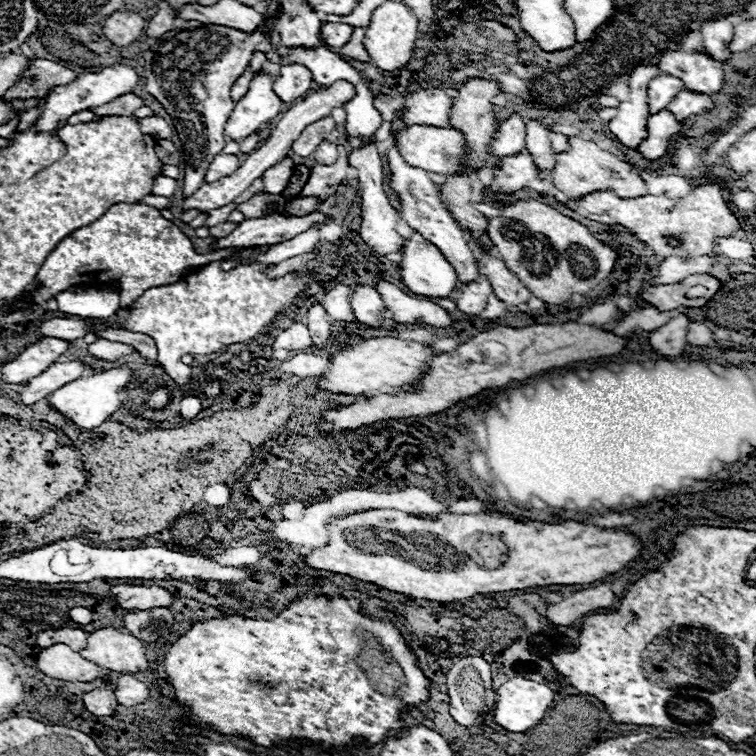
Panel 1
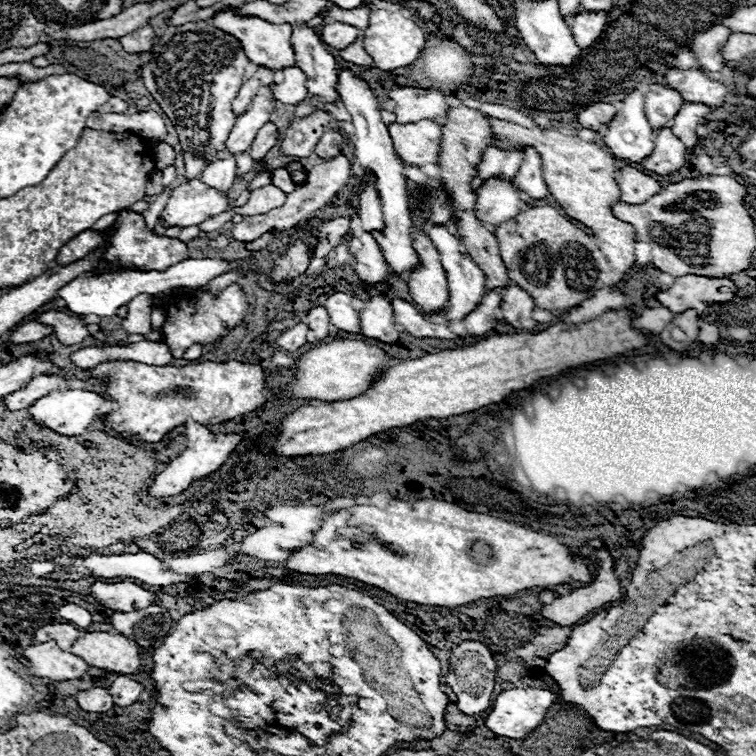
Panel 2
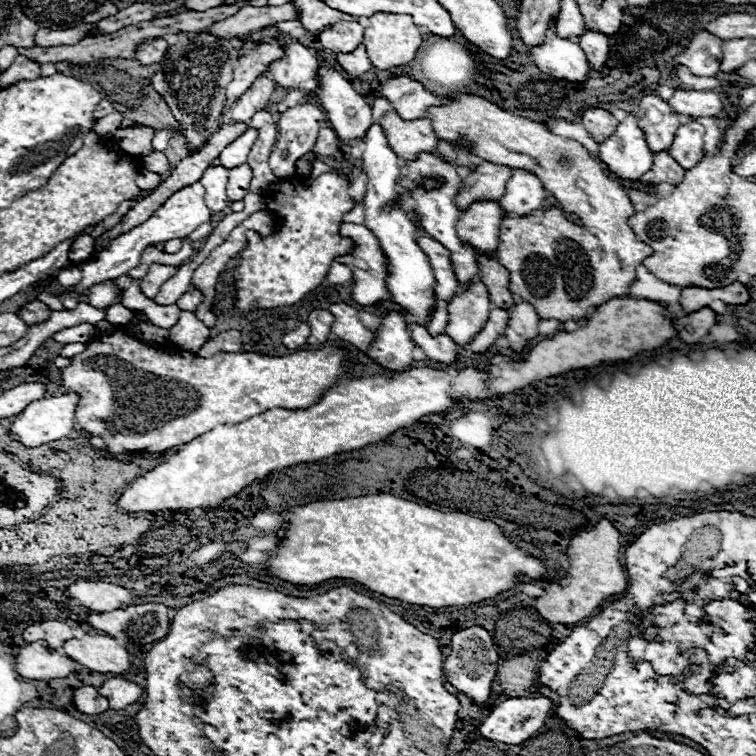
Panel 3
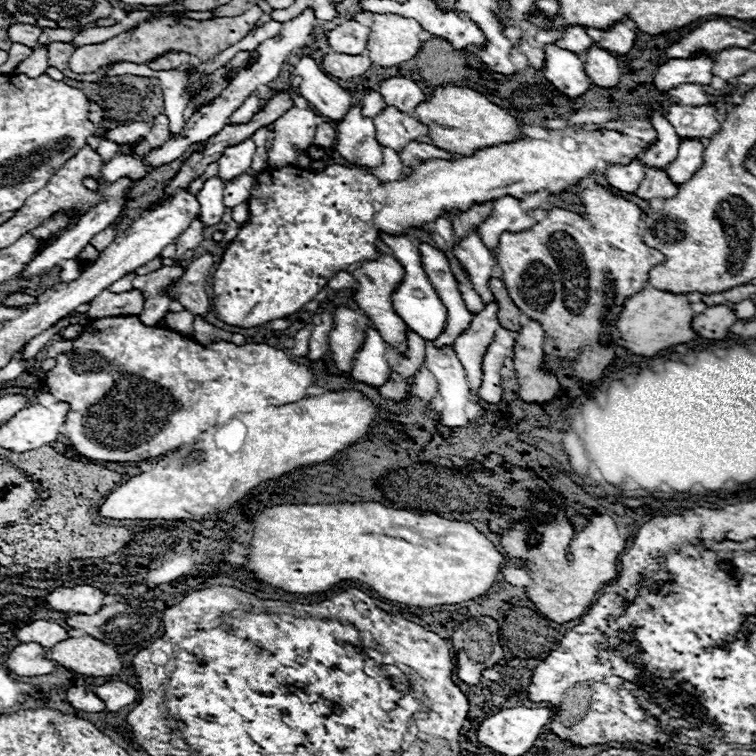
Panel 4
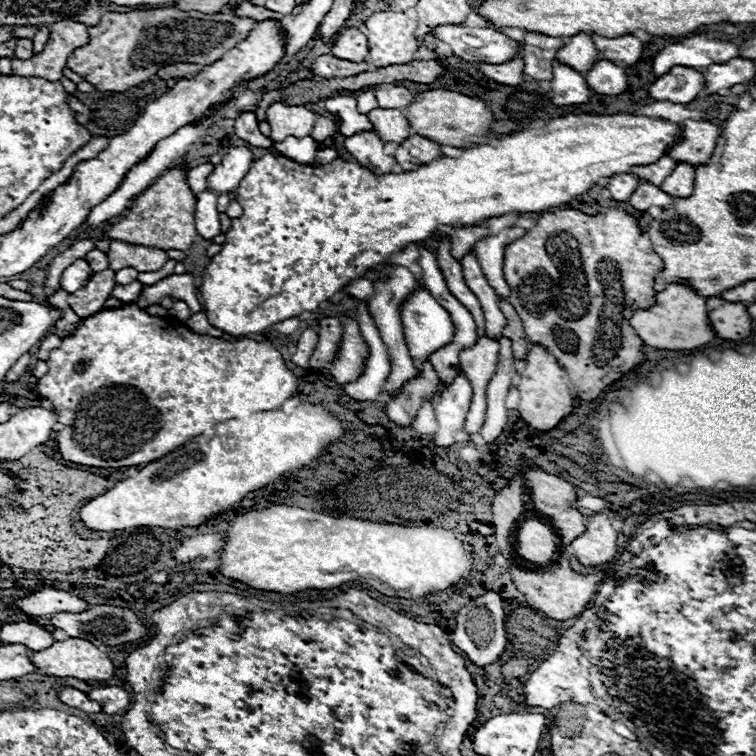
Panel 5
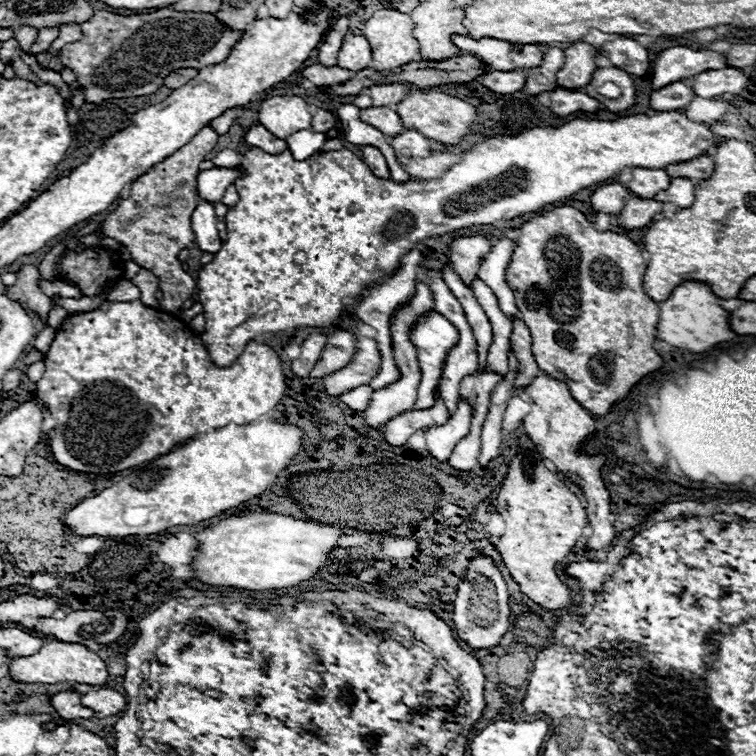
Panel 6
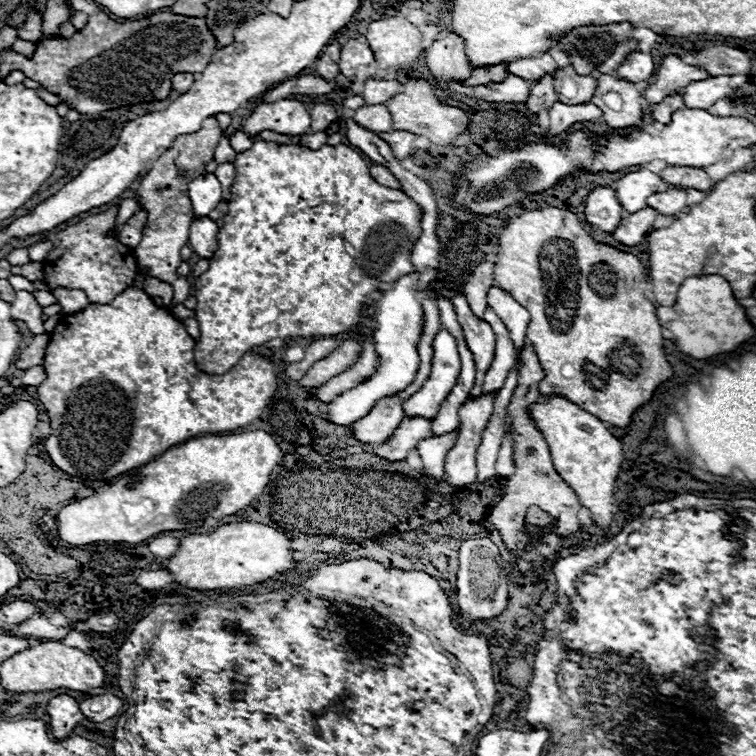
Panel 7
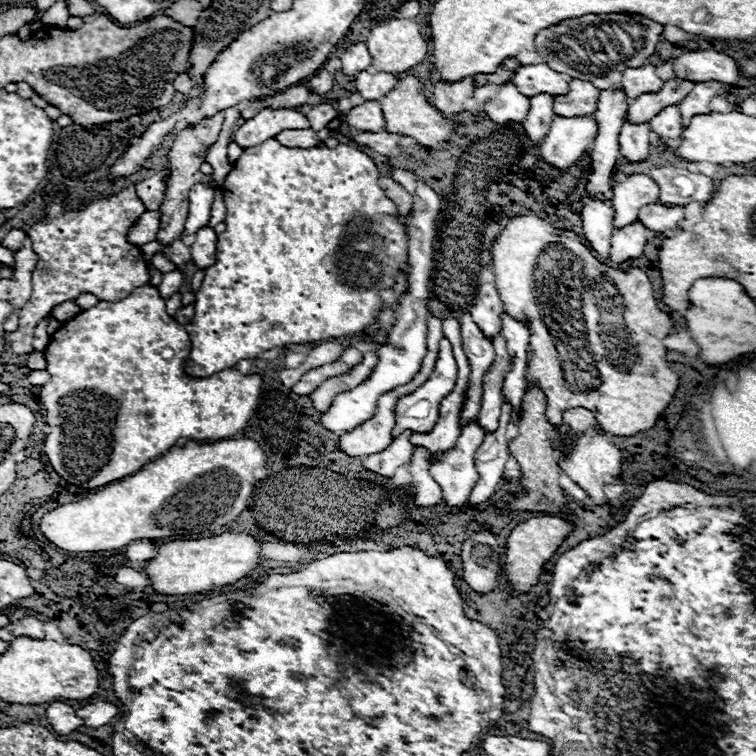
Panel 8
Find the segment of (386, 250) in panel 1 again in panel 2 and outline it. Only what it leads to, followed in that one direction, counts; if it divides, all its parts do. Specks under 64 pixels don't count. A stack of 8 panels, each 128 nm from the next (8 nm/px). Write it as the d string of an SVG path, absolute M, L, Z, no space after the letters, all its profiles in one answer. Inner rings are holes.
M364 174L360 182L360 210L358 216L362 218L364 232L374 232L384 228L384 218L382 218L382 206L380 206L380 196L376 190L376 176L374 174Z

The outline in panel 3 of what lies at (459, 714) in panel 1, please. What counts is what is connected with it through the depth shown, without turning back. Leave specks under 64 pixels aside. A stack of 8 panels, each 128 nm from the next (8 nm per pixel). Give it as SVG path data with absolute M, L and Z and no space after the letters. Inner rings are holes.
M472 626L472 628L456 632L452 636L450 648L452 648L452 654L444 662L446 680L456 690L470 696L474 704L486 704L486 700L490 696L490 684L492 684L492 680L496 676L496 664L498 664L498 652L494 650L492 636L484 628Z

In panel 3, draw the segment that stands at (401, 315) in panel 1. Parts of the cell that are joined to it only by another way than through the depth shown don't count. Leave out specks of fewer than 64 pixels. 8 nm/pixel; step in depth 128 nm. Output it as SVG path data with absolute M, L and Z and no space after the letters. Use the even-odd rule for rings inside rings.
M408 322L408 328L410 328L410 334L412 334L412 340L424 350L424 354L430 360L446 364L446 366L456 362L456 348L458 346L454 344L454 340L450 340L448 334L430 336L424 326L412 324L412 322Z

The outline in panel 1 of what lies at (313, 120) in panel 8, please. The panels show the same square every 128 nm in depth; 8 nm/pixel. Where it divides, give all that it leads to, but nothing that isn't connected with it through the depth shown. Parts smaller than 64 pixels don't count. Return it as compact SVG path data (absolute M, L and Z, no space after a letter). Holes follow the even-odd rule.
M324 140L324 142L316 148L316 152L312 154L314 160L316 160L318 164L334 164L334 162L338 160L338 150L336 150L336 146L338 146L338 144Z

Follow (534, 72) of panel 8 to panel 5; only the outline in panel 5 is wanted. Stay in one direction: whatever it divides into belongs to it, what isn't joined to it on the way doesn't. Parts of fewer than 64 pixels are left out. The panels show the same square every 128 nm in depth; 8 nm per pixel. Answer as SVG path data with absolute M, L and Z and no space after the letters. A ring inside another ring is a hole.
M446 24L432 30L436 38L450 44L452 52L470 62L502 64L520 54L518 42L490 28L470 28L464 24Z

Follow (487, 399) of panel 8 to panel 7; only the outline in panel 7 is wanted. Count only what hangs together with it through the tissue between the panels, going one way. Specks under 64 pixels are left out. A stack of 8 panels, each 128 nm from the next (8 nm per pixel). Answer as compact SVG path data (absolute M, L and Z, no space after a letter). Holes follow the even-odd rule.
M486 306L484 320L490 322L490 326L494 328L494 334L496 334L494 360L492 360L492 366L490 366L488 372L486 372L486 378L484 378L484 392L488 392L488 390L498 390L498 388L502 388L502 384L504 384L508 372L510 372L512 366L516 364L516 348L514 348L514 342L510 340L508 328L506 328L504 322L492 312L490 306Z

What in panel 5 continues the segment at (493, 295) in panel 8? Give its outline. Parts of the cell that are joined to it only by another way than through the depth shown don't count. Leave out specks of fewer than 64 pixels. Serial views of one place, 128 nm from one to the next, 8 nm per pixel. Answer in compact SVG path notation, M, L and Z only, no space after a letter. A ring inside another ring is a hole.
M442 226L442 232L446 232L450 236L452 256L456 260L460 260L464 254L468 254L482 236L488 236L488 228L486 226L472 226L472 228Z

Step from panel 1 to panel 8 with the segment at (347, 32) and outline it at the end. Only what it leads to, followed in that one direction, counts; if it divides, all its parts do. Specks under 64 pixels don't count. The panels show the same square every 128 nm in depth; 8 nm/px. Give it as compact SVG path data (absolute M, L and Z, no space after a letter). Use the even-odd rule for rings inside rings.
M364 42L350 44L340 54L340 60L342 60L342 74L346 74L346 76L356 76L358 72L366 70L372 64L372 56Z

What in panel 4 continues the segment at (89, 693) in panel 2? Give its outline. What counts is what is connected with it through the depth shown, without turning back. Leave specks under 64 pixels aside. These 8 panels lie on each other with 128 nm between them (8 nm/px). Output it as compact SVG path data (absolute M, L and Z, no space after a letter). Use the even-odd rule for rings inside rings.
M84 686L70 688L66 696L68 696L70 706L74 706L76 710L82 710L82 712L104 712L106 710L106 704Z

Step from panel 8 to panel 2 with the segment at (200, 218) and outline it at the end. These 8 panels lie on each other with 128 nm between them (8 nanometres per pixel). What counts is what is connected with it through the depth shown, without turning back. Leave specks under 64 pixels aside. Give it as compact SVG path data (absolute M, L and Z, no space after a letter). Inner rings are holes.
M272 94L254 96L254 104L250 104L250 108L236 118L236 124L232 126L226 140L226 150L234 156L248 150L254 136L270 120L270 114L274 110L276 110L276 100Z

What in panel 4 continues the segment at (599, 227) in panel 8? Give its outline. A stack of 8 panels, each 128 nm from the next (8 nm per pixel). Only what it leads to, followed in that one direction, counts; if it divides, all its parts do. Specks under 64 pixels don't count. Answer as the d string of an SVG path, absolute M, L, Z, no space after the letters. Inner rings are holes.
M634 158L626 166L606 164L606 180L610 182L610 186L614 186L622 192L634 192L644 178L644 170L646 170L646 166L640 164L638 158Z

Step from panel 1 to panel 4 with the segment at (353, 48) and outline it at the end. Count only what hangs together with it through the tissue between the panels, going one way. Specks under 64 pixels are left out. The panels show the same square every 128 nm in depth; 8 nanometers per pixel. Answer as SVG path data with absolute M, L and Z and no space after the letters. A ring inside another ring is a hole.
M332 52L332 54L326 54L324 60L320 62L322 70L332 74L332 76L338 76L338 78L354 78L354 76L360 76L364 74L372 62L366 54L358 54L358 56L348 56L348 54L338 54L338 52Z

